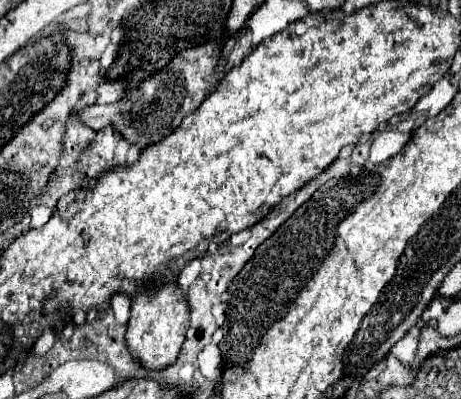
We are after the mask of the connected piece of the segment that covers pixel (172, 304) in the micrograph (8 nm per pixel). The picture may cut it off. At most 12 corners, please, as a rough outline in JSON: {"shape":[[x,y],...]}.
{"shape":[[178,281],[132,297],[128,349],[146,369],[176,361],[188,327]]}

